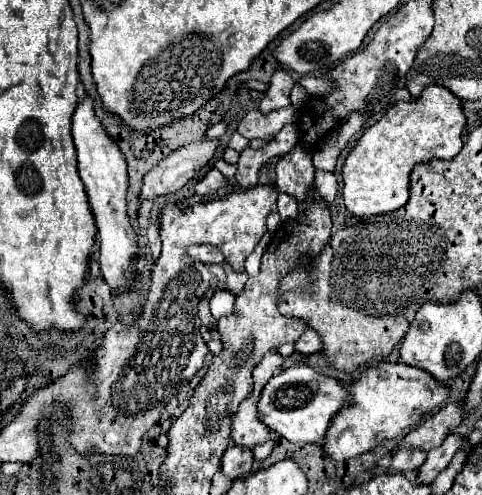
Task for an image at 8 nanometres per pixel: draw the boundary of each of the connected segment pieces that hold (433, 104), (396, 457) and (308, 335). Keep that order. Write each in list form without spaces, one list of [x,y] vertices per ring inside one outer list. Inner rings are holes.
[[[428,85],[414,101],[392,105],[378,123],[364,131],[344,163],[342,193],[346,209],[356,217],[366,217],[404,207],[410,195],[408,183],[414,165],[456,157],[462,149],[464,127],[466,115],[460,99],[440,85]]]
[[[404,447],[404,449],[398,449],[396,453],[392,453],[390,465],[392,465],[392,469],[406,473],[406,471],[416,471],[424,461],[426,461],[426,451]]]
[[[306,329],[302,333],[302,337],[294,341],[294,351],[296,353],[302,353],[302,355],[316,353],[316,351],[320,351],[320,347],[322,347],[322,341],[320,341],[318,333],[316,331],[310,331],[310,329]]]

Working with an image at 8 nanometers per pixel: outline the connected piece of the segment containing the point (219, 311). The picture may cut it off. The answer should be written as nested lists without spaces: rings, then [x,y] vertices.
[[[218,291],[210,301],[210,309],[212,309],[212,315],[215,319],[230,315],[234,309],[234,295],[228,291]]]

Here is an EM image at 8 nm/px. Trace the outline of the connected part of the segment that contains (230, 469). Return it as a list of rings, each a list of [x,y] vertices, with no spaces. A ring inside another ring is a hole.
[[[230,445],[224,451],[220,469],[230,479],[244,479],[252,471],[252,463],[254,463],[254,455],[250,449],[240,447],[240,445]]]

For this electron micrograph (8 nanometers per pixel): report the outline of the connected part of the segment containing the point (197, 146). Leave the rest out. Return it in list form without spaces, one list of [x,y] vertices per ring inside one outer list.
[[[202,137],[196,143],[172,151],[172,155],[162,159],[144,177],[140,197],[154,199],[160,195],[170,195],[180,191],[188,181],[192,181],[200,173],[202,167],[206,167],[212,161],[218,145],[220,145],[218,139]]]

